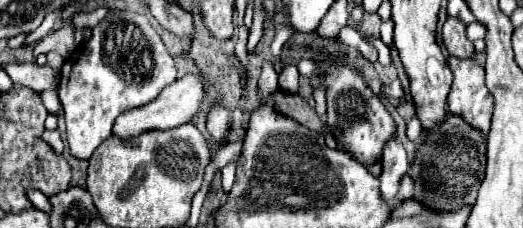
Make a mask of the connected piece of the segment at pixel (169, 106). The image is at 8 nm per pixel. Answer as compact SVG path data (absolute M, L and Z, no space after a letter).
M188 73L180 79L176 79L170 87L166 87L162 91L162 95L158 95L158 99L154 99L154 103L148 103L146 107L134 107L134 109L122 113L116 119L112 133L122 137L122 139L130 139L130 137L136 137L144 131L150 131L150 129L172 129L172 127L190 123L192 117L196 115L196 111L200 109L200 105L204 101L204 95L206 95L204 79L196 73Z

